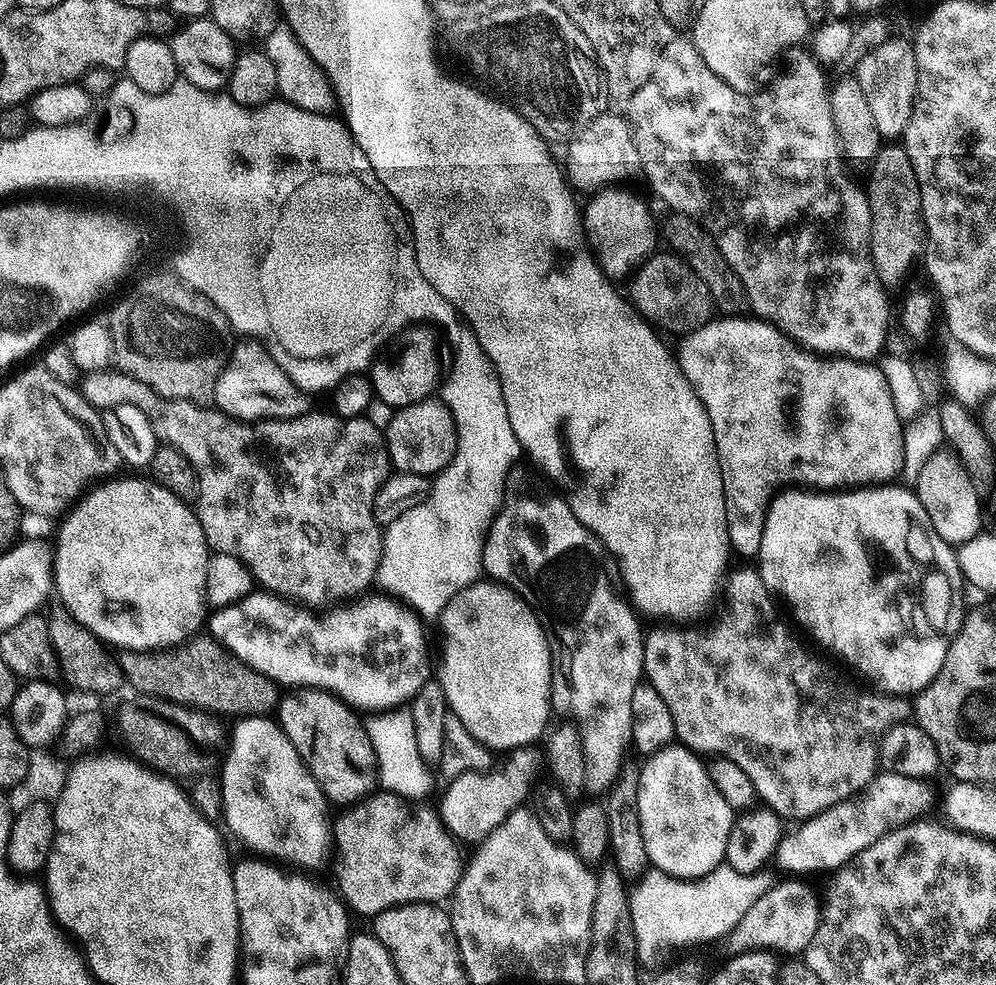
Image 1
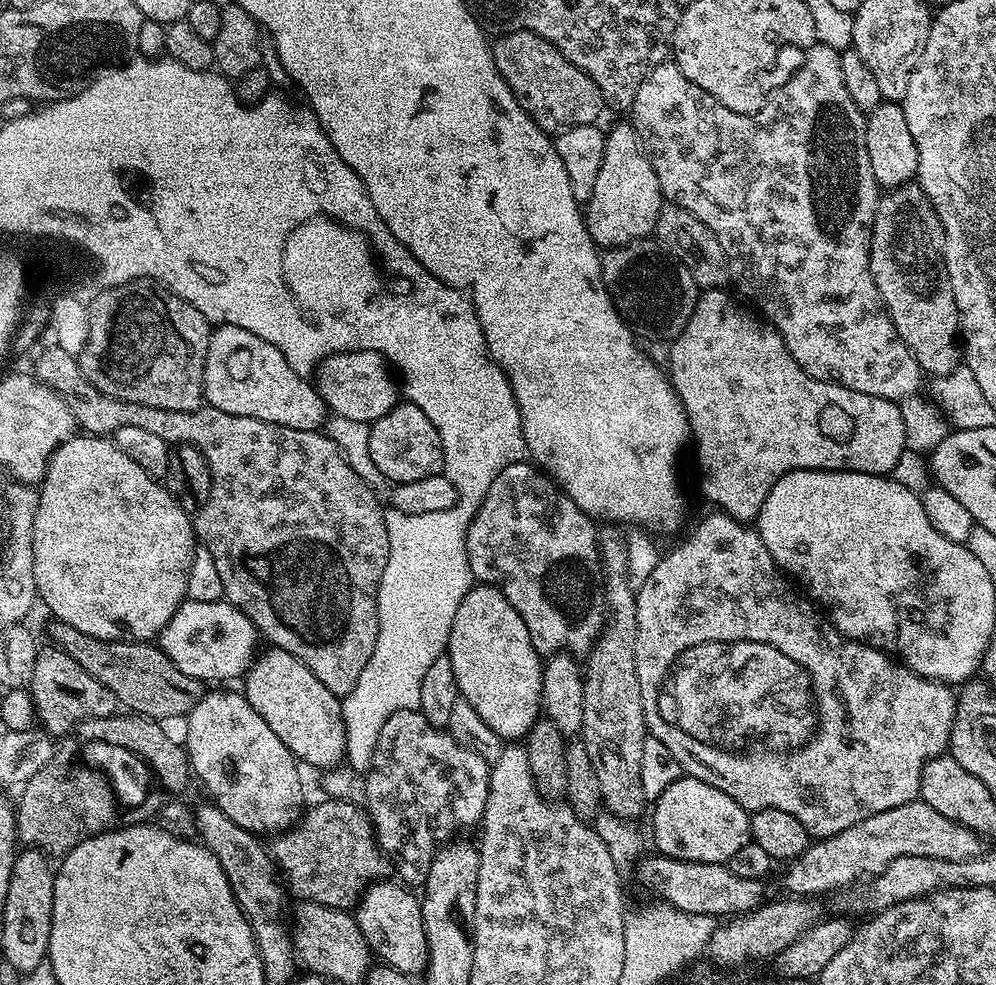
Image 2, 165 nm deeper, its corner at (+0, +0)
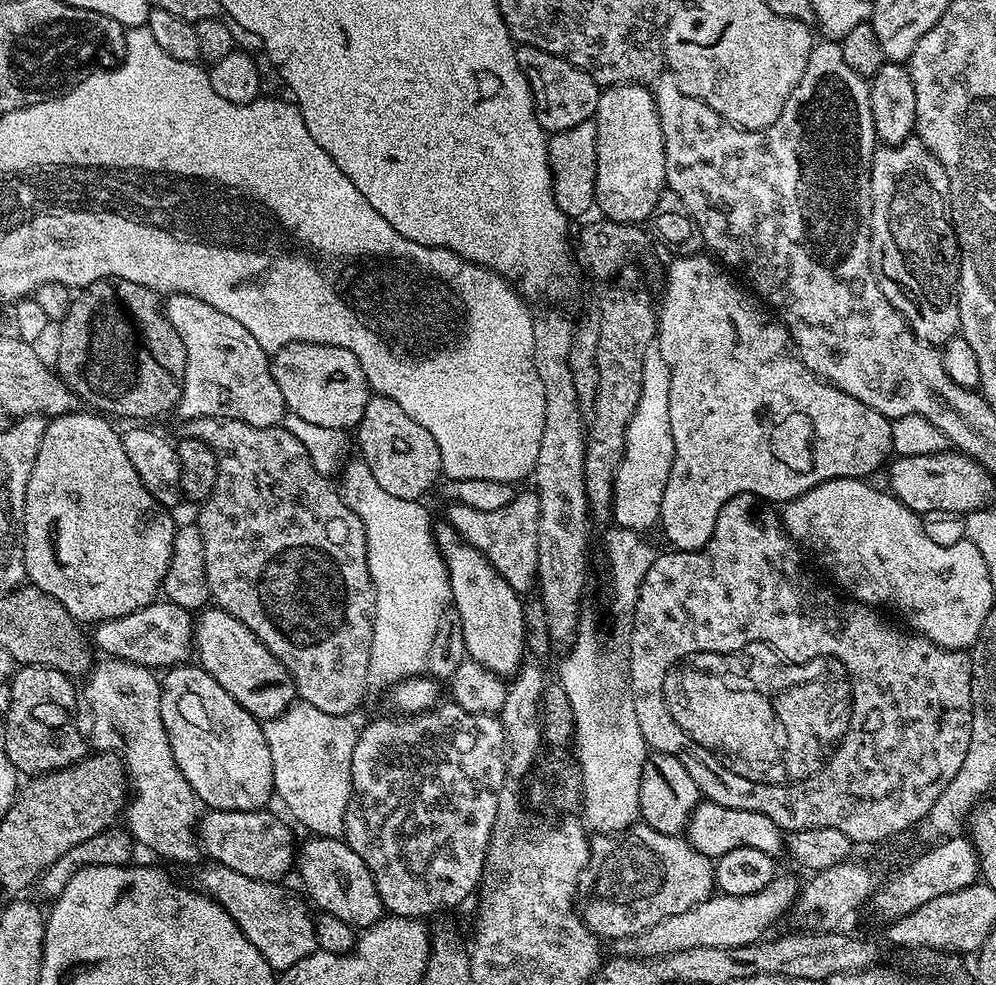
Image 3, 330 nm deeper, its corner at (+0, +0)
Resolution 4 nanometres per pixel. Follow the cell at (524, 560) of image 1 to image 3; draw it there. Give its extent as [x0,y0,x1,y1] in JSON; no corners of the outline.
[448,491,540,594]

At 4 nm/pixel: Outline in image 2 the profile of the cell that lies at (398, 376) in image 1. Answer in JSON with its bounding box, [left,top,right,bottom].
[318,350,398,425]

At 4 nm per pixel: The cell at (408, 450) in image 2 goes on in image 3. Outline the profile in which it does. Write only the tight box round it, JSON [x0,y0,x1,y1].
[354,395,444,501]

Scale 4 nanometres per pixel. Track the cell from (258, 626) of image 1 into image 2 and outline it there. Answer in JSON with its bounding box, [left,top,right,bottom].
[158,598,257,682]

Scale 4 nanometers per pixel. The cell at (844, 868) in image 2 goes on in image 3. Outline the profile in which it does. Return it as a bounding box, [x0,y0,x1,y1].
[618,874,798,958]

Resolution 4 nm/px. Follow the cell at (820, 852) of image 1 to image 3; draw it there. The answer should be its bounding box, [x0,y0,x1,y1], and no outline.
[574,822,715,942]

